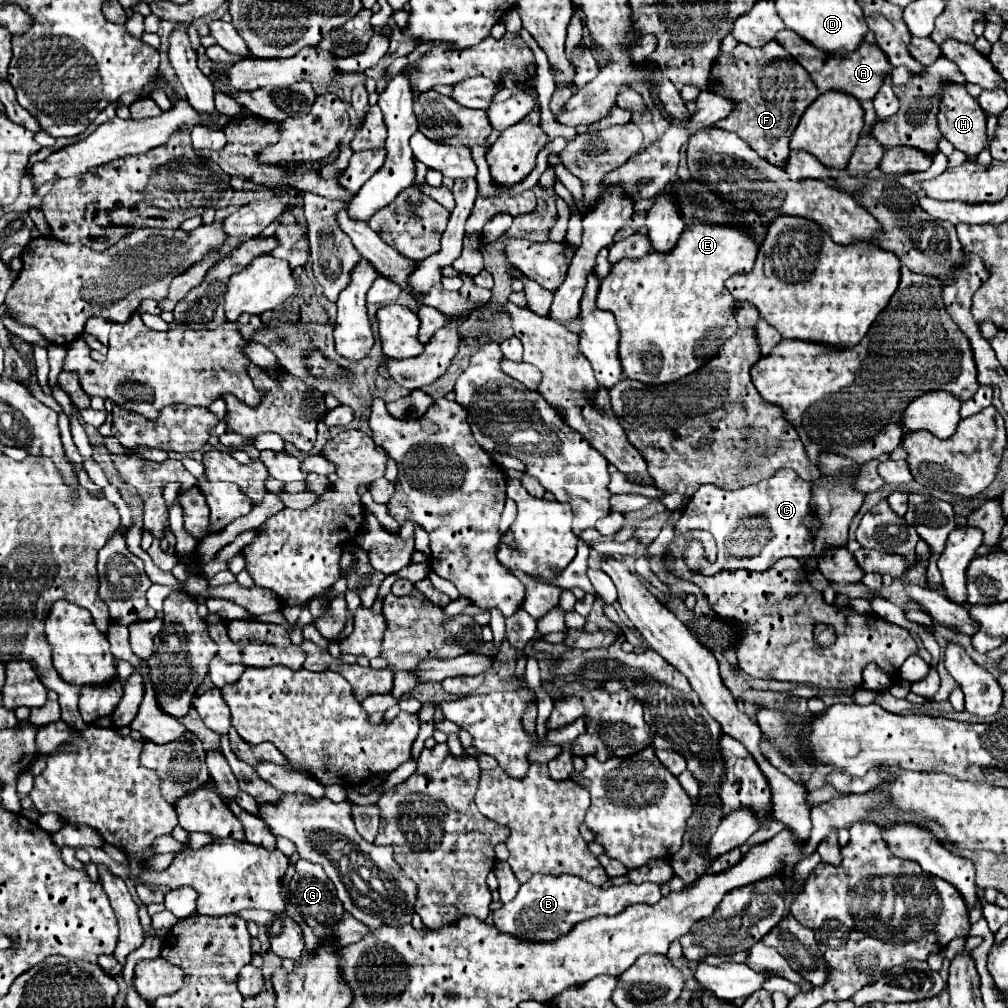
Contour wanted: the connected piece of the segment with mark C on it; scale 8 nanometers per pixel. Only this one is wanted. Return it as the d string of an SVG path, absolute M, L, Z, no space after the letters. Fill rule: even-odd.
M780 469L770 479L742 489L726 491L716 485L704 485L690 497L676 521L676 535L690 529L710 531L718 545L718 561L712 565L712 575L730 565L748 571L766 571L778 559L806 559L816 549L816 525L820 519L812 509L812 483L798 477L792 469Z

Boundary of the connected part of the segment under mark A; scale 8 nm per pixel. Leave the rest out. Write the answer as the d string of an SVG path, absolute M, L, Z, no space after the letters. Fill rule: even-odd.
M862 41L858 45L858 49L854 49L854 51L846 53L846 55L842 53L842 55L830 57L824 63L824 67L818 73L812 75L812 79L818 85L820 93L824 93L828 89L836 89L836 91L850 93L850 95L854 95L860 101L866 101L866 99L874 99L874 95L880 91L880 87L884 85L884 79L890 73L892 73L892 65L890 65L888 57L884 55L884 51L880 51L876 43Z

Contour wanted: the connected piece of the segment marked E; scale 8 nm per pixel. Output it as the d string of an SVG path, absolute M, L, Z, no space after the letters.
M694 219L668 253L648 251L648 255L640 259L622 259L612 265L608 277L600 283L596 303L600 309L612 311L616 317L622 335L620 361L624 377L645 385L662 385L700 369L710 357L718 355L722 345L738 331L738 305L732 293L728 293L724 281L732 277L732 273L748 271L756 261L758 247L758 241L744 223L714 225Z

